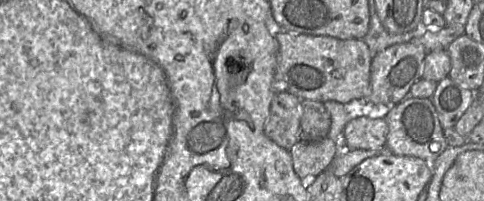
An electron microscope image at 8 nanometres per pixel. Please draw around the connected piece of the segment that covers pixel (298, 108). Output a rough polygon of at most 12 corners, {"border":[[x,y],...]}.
{"border":[[276,92],[266,135],[291,150],[300,140],[302,101]]}

